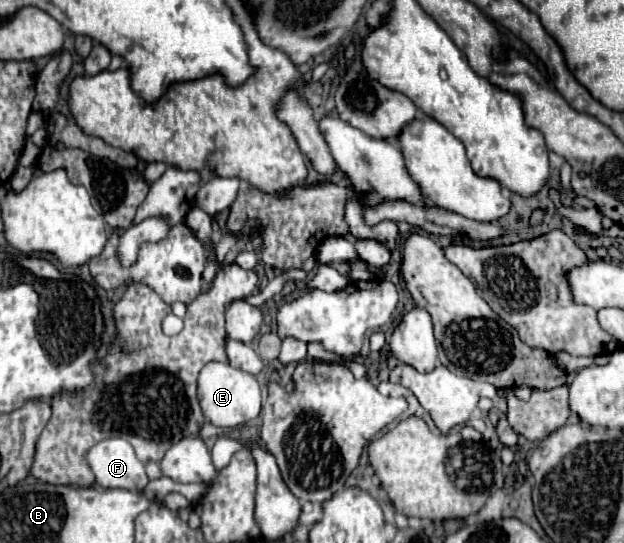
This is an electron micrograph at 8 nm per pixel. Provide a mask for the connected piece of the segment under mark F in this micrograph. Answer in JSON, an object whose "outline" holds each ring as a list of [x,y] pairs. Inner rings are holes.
{"outline":[[[122,437],[100,441],[90,449],[88,463],[102,489],[142,491],[148,483],[142,461],[138,461],[132,445]]]}

